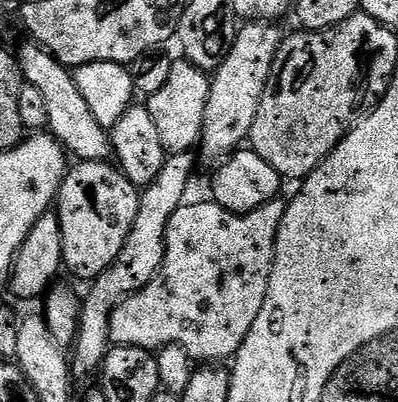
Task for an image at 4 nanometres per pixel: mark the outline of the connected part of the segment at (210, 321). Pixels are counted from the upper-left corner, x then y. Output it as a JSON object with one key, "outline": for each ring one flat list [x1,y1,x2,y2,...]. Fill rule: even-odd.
{"outline":[[276,199,265,203,259,209,254,209,248,213,234,213,225,207,215,204,214,200,199,201,196,205,185,203,177,211,173,211,171,228,167,231,167,260,159,274,152,279,141,291,125,298,121,304,115,308,111,316,109,331,111,332,111,345,127,347,145,348,150,351,158,351,166,345,179,345,183,348,192,362,195,363,223,363,223,360,234,358,235,354,245,343,253,323,257,323,257,315,261,315,261,307,265,303,265,295,269,291,269,275,273,271,273,259,275,258,275,240,277,231,281,227,281,219,287,210,286,204,282,200]]}

